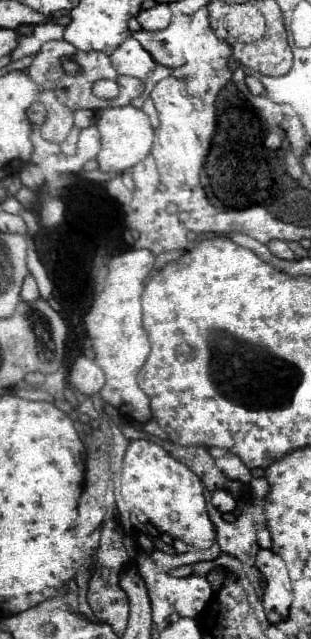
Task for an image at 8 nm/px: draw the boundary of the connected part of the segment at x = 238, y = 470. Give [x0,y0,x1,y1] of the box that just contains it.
[216,460,252,484]

